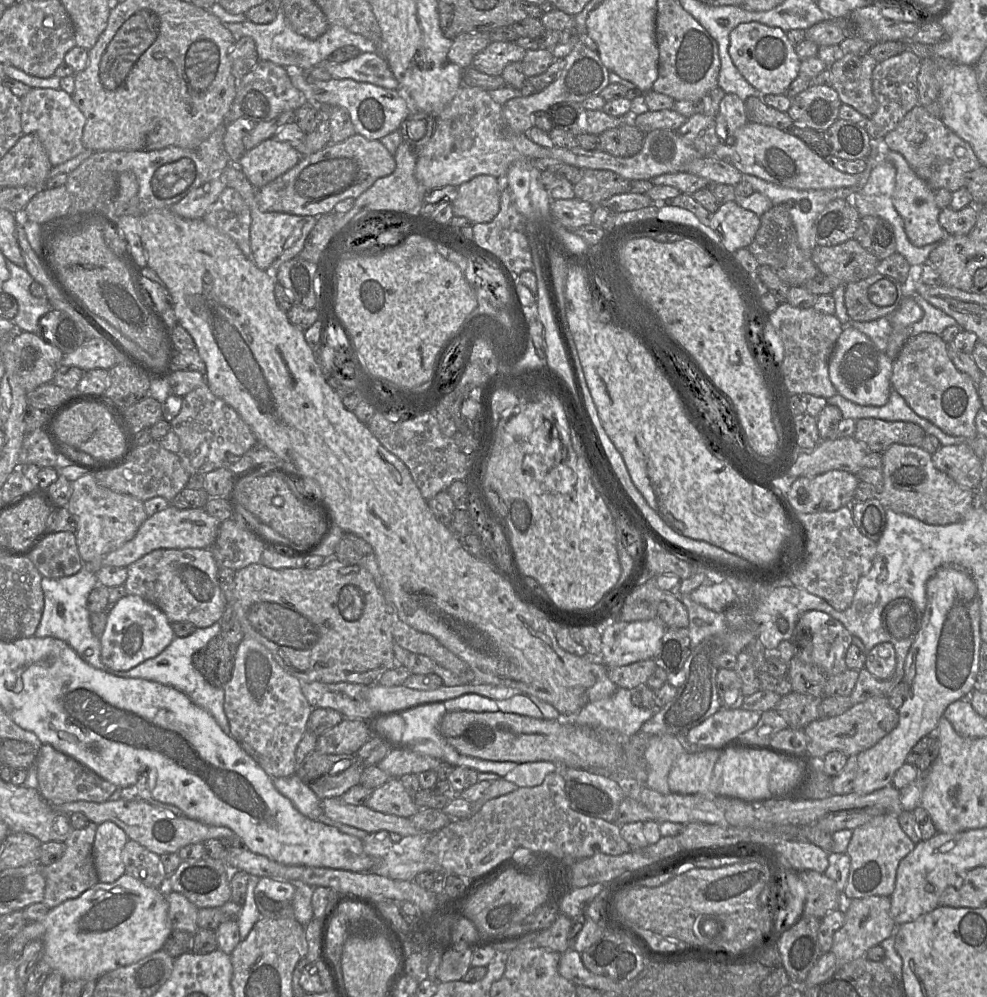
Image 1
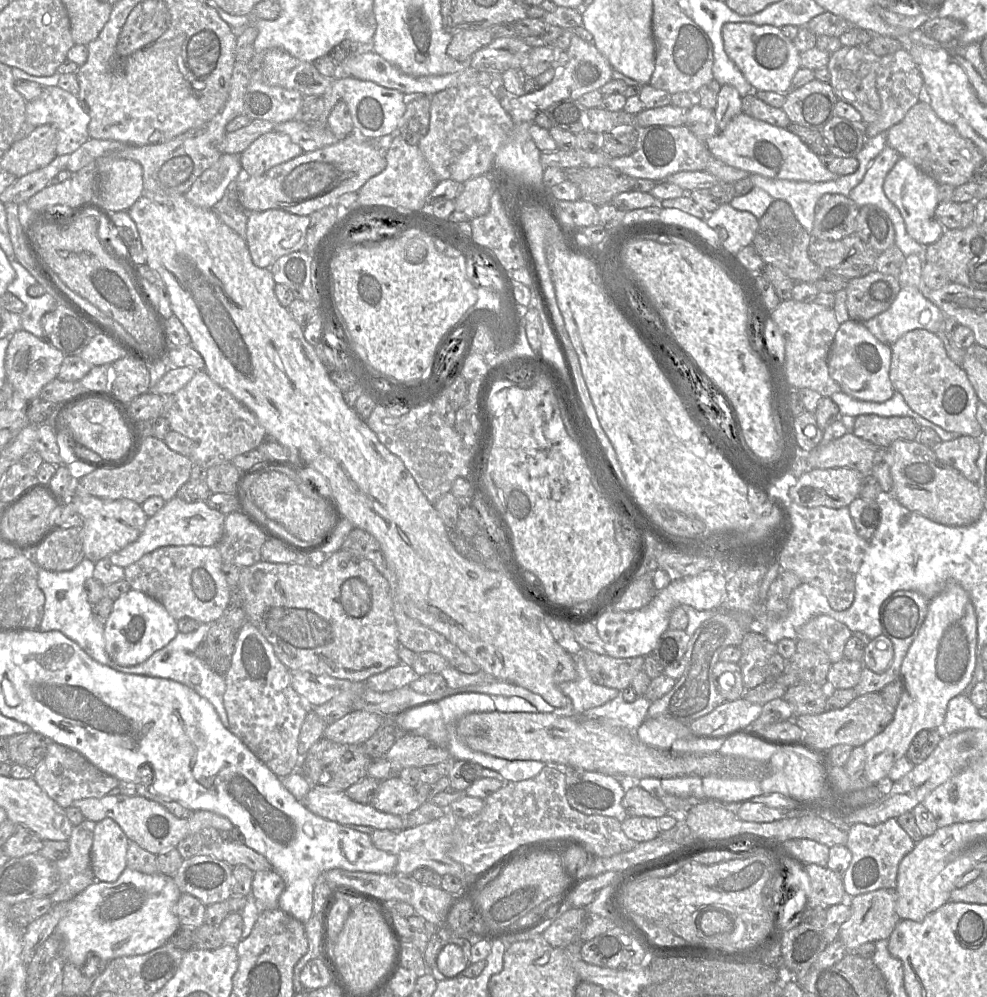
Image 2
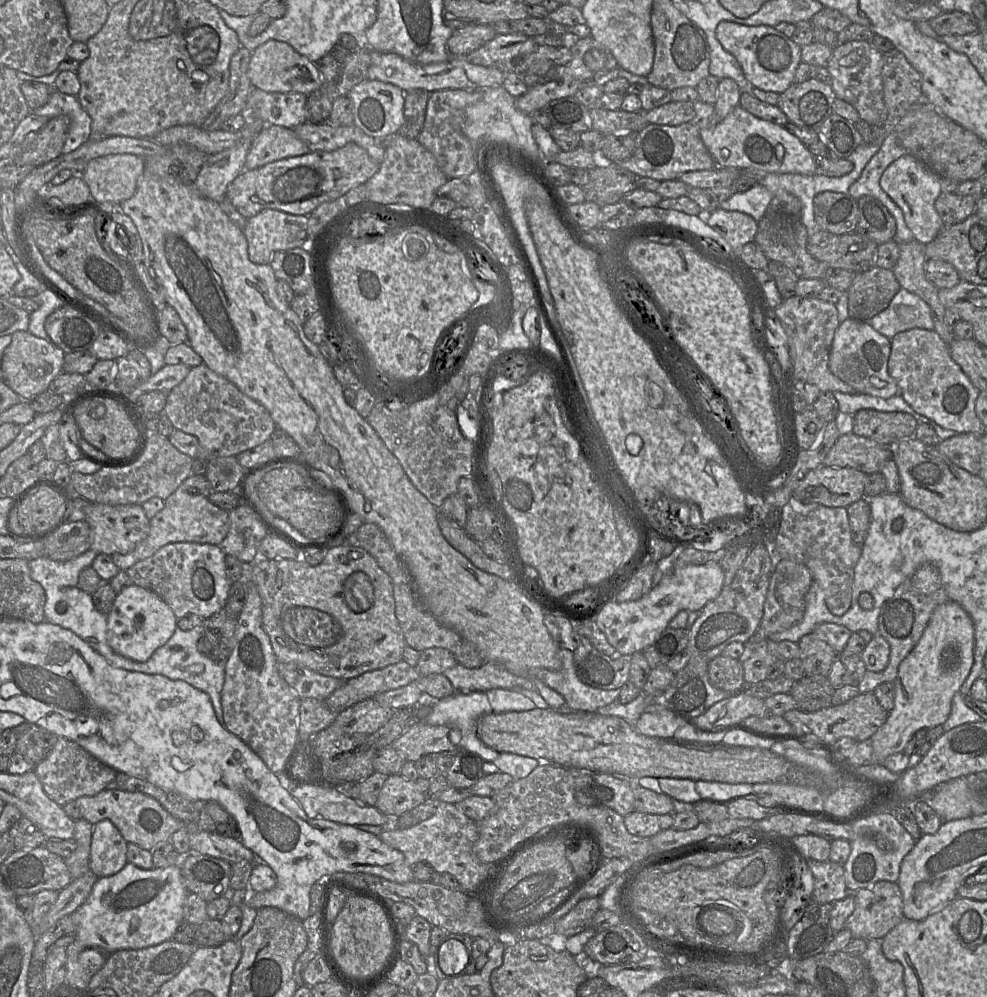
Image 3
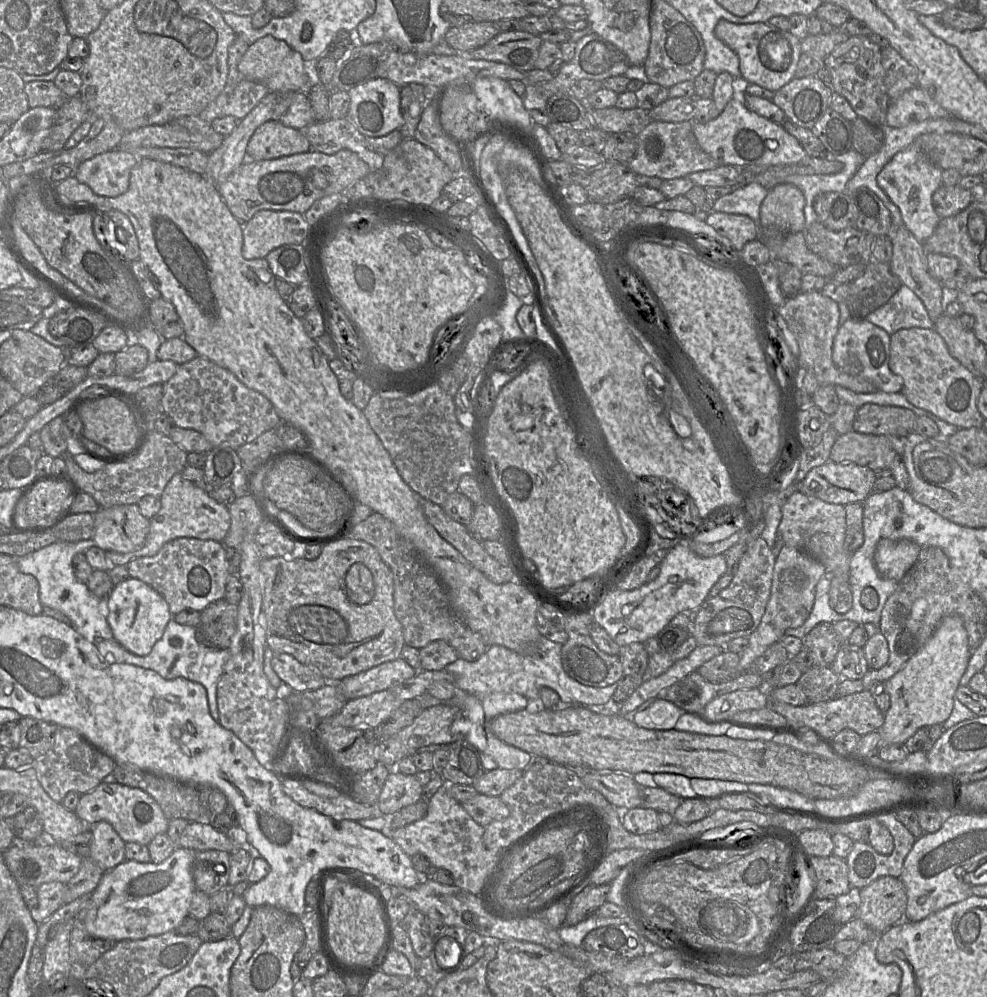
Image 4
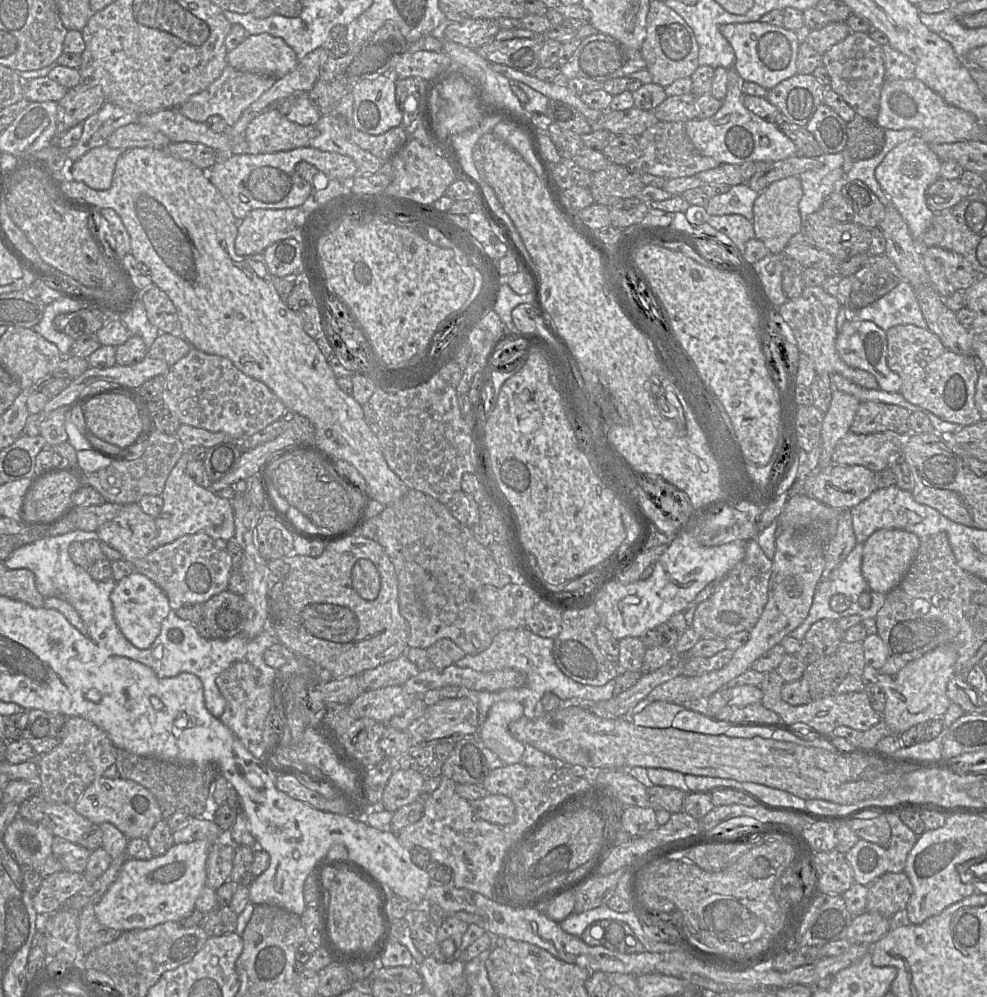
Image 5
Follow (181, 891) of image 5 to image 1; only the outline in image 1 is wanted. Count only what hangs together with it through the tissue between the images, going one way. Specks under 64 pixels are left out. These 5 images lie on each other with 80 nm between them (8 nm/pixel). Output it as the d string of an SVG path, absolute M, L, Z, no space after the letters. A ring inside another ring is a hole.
M125 873L113 883L98 882L79 897L69 899L50 909L43 919L27 923L5 946L5 954L9 957L20 957L27 943L39 939L44 943L42 959L49 964L53 972L59 973L64 981L97 981L107 972L136 963L161 950L172 930L164 891L148 887Z

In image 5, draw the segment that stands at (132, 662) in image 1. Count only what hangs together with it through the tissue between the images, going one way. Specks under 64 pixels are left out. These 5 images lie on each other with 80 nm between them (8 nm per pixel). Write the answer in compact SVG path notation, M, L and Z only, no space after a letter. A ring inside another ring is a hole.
M139 572L118 581L111 593L114 619L122 634L136 648L148 649L160 635L163 620L171 611L168 597L152 580Z

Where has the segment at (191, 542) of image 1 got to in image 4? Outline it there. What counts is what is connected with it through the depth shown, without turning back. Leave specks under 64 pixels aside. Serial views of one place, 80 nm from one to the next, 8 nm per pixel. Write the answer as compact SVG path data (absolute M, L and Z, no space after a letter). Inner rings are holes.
M177 473L171 478L160 496L160 500L161 508L150 519L150 531L143 546L129 553L105 551L108 562L116 566L127 566L134 559L156 555L166 543L182 537L222 542L230 529L231 518L228 506L215 501L209 495L209 489L203 490L194 486L184 479L181 473Z

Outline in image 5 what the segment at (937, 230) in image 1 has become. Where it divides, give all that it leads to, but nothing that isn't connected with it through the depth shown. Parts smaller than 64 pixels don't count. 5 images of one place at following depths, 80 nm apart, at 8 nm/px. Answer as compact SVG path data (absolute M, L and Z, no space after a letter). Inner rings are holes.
M914 136L890 150L875 169L876 180L906 221L914 239L919 242L935 215L927 207L925 193L927 188L940 178L941 163L929 144L919 136Z

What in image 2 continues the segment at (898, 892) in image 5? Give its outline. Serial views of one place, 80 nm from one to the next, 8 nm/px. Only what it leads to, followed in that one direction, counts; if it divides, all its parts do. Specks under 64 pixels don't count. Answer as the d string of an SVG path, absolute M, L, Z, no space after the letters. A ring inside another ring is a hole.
M879 889L848 898L848 902L851 915L838 934L847 953L868 942L888 940L900 921L895 911L895 890Z

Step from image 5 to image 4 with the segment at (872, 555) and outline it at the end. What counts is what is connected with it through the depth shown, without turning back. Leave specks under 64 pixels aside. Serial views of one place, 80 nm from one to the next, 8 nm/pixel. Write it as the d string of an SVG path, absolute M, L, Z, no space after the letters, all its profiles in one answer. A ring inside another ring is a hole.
M882 538L876 546L874 563L880 575L899 582L915 564L921 547L907 540Z

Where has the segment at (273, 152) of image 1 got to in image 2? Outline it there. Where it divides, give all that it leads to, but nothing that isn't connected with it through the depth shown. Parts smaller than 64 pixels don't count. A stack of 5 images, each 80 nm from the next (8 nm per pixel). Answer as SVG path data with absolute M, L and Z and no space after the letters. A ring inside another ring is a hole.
M276 130L270 131L258 137L239 155L242 175L261 176L272 167L303 153L303 149L287 134Z

